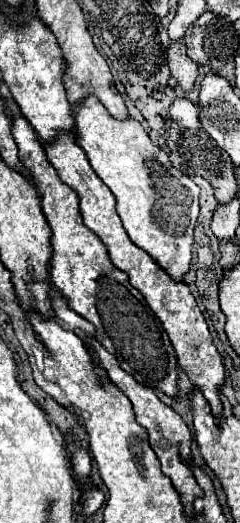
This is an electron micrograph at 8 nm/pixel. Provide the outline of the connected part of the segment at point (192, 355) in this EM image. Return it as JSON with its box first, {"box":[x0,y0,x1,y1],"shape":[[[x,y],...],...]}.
{"box":[44,132,224,418],"shape":[[[60,132],[54,140],[50,140],[48,144],[44,144],[46,156],[48,160],[54,164],[60,180],[70,186],[78,198],[80,198],[80,212],[84,218],[84,224],[106,244],[112,262],[124,270],[130,278],[130,284],[146,298],[148,306],[154,310],[154,314],[158,316],[158,320],[162,322],[164,330],[170,336],[170,342],[178,354],[178,364],[182,370],[188,372],[190,382],[200,388],[200,392],[204,394],[204,398],[208,400],[212,414],[218,418],[222,412],[222,402],[218,400],[218,392],[224,384],[224,364],[222,358],[212,342],[208,324],[204,320],[204,314],[200,312],[190,288],[186,282],[182,280],[172,280],[172,276],[168,276],[156,262],[152,256],[148,256],[148,252],[144,252],[142,248],[138,248],[128,234],[124,232],[122,220],[114,208],[114,196],[108,190],[108,186],[96,176],[96,172],[92,170],[84,150],[78,146],[76,142],[76,134],[70,132]]]}

